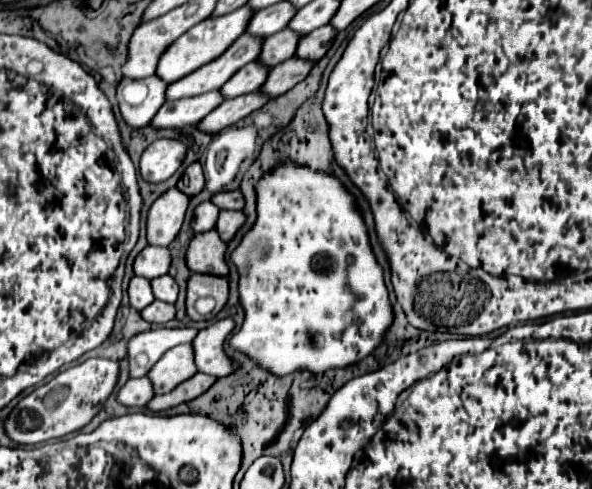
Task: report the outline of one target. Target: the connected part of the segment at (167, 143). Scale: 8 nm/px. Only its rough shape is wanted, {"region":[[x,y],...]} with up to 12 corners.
{"region":[[157,139],[141,155],[141,177],[169,179],[187,143]]}

